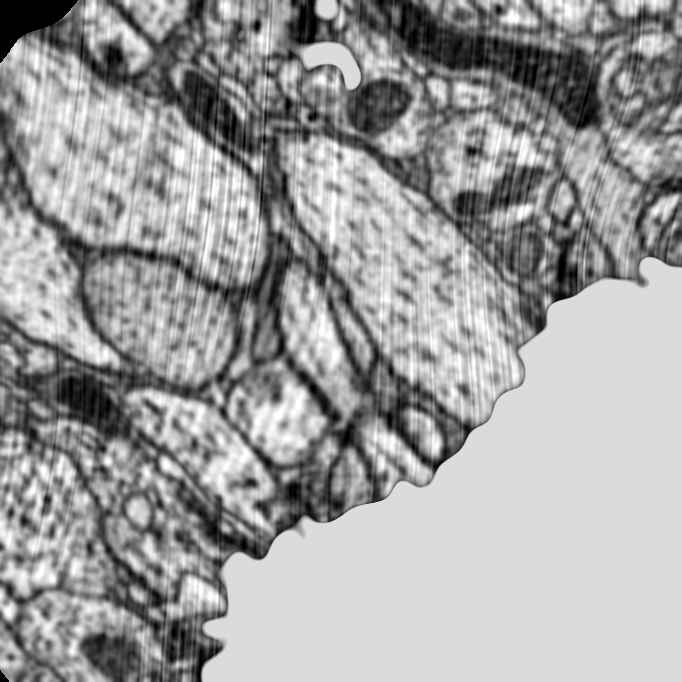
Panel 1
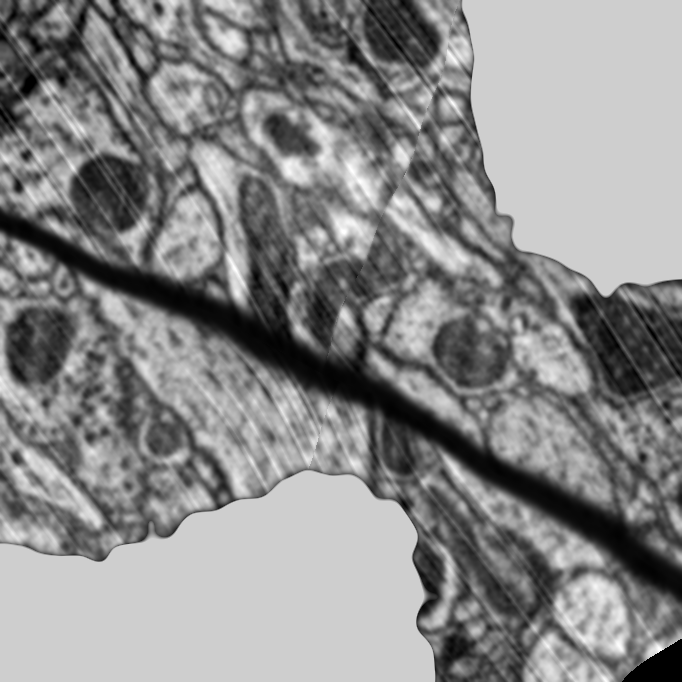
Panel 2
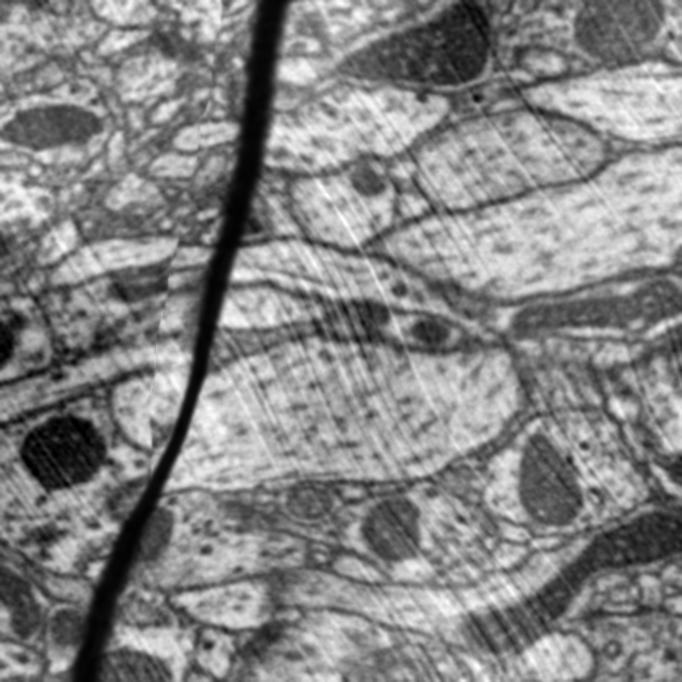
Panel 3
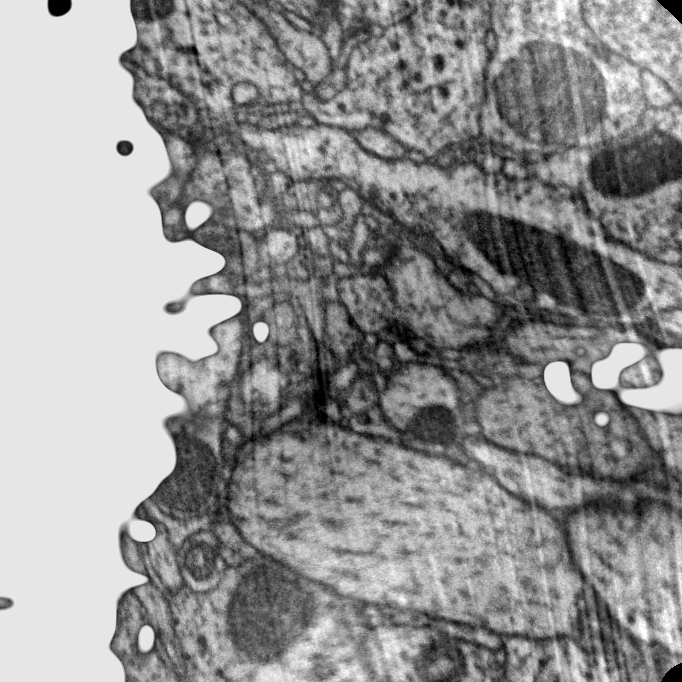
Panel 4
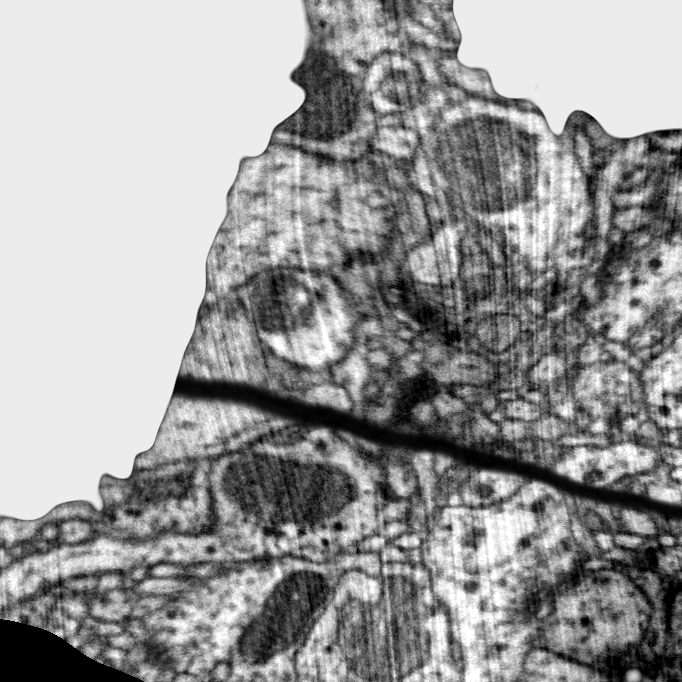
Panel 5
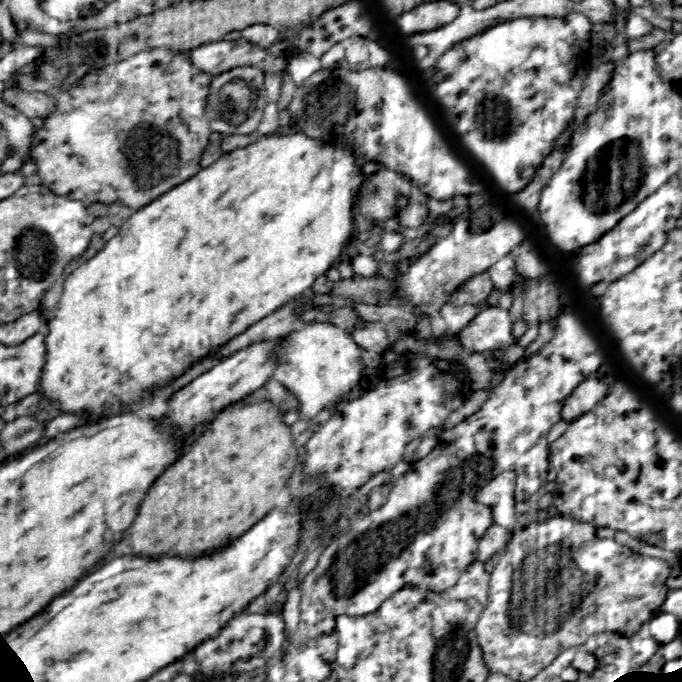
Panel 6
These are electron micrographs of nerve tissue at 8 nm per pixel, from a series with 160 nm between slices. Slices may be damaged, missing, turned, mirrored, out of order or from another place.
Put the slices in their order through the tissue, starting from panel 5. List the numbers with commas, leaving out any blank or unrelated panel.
5, 4, 6, 1, 3, 2

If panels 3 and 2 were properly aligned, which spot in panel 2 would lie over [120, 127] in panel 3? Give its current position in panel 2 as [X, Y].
[427, 65]

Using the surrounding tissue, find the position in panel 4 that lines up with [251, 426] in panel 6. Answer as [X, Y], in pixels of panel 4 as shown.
[515, 423]

